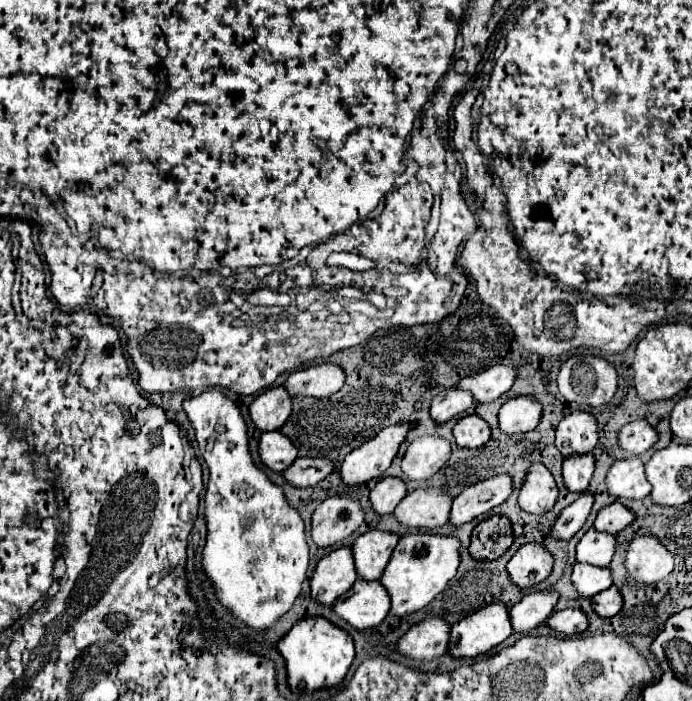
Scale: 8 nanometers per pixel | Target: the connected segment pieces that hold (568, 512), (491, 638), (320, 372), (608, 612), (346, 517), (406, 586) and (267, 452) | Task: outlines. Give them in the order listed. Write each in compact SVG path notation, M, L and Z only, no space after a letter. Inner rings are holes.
M581 494L571 506L567 506L557 516L557 520L553 522L553 526L549 530L549 536L555 538L555 540L573 538L573 534L585 524L585 520L587 520L587 516L591 512L591 506L593 506L591 494Z
M491 604L463 618L451 628L451 658L475 658L487 654L511 636L511 622L503 604Z
M319 364L289 374L285 388L291 396L315 396L325 398L335 394L345 382L343 368L337 364Z
M611 586L605 592L599 592L591 598L591 606L599 618L615 616L621 610L621 604L623 604L623 598L615 586Z
M335 496L321 502L311 518L311 538L319 548L329 548L349 538L363 522L359 502L349 496Z
M411 534L403 536L381 576L381 584L391 598L387 616L407 616L425 608L455 576L459 566L459 540L453 536Z
M263 432L259 440L259 458L267 468L283 472L297 458L297 450L291 440L287 440L283 434Z

